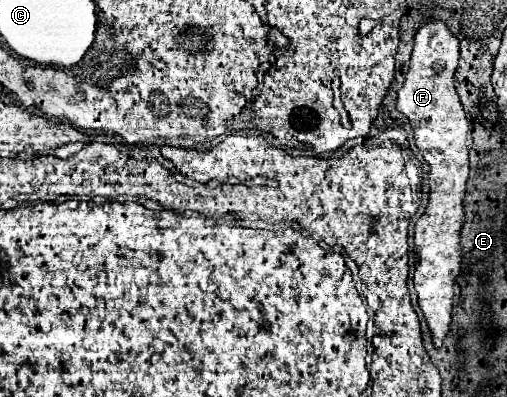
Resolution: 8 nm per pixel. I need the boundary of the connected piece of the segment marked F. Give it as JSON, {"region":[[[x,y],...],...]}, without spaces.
{"region":[[[430,21],[424,27],[418,29],[414,37],[414,49],[410,57],[410,67],[406,73],[404,85],[398,89],[396,107],[410,119],[410,125],[414,129],[416,147],[424,155],[424,159],[430,163],[430,199],[424,215],[418,219],[414,227],[414,251],[416,251],[416,269],[414,269],[414,287],[418,293],[418,303],[424,311],[424,317],[428,321],[428,327],[434,337],[434,345],[440,347],[442,339],[448,333],[450,317],[452,317],[452,301],[454,301],[454,281],[460,275],[460,263],[462,263],[462,245],[460,245],[460,229],[464,225],[464,197],[466,197],[466,183],[468,183],[468,147],[466,147],[466,135],[468,135],[468,119],[462,109],[460,97],[454,89],[454,71],[458,67],[460,59],[460,43],[444,25],[444,21]]]}

